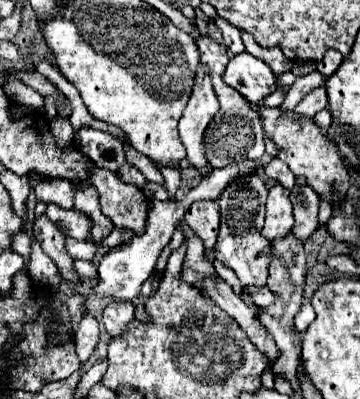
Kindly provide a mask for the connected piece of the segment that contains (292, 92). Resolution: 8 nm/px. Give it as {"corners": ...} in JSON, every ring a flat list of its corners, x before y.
{"corners":[[317,70,303,76,303,78,297,78,295,84,287,90,287,98,279,108,281,110,293,110,299,104,299,100,303,100,309,92,313,92,319,86,325,86,325,76,321,72,317,72]]}

